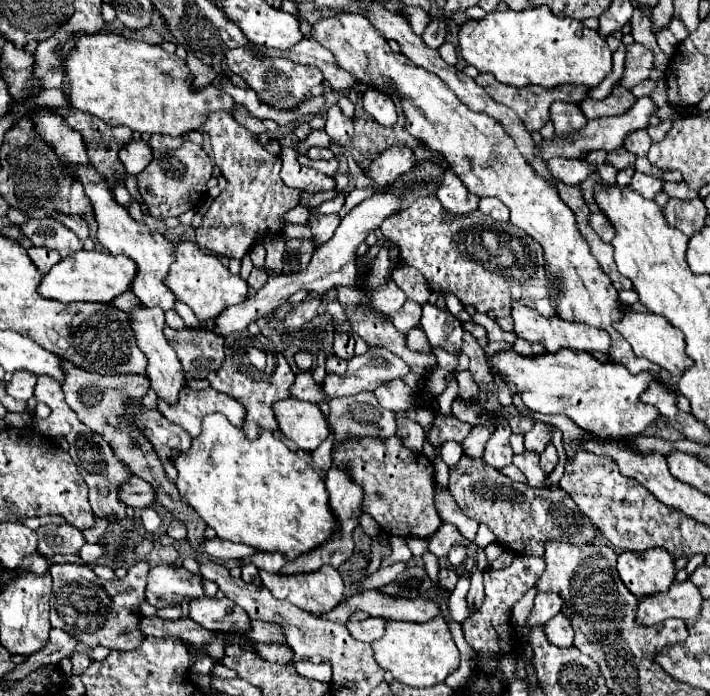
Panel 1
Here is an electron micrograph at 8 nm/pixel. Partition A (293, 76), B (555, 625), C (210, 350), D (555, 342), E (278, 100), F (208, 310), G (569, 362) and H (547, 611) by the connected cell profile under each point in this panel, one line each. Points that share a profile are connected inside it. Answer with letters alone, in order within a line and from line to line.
A E
B
C
D
F
G
H

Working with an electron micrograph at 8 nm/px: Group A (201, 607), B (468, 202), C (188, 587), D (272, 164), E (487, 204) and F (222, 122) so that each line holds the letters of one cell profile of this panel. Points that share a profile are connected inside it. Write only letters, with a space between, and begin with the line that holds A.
A
B
C
D F
E

